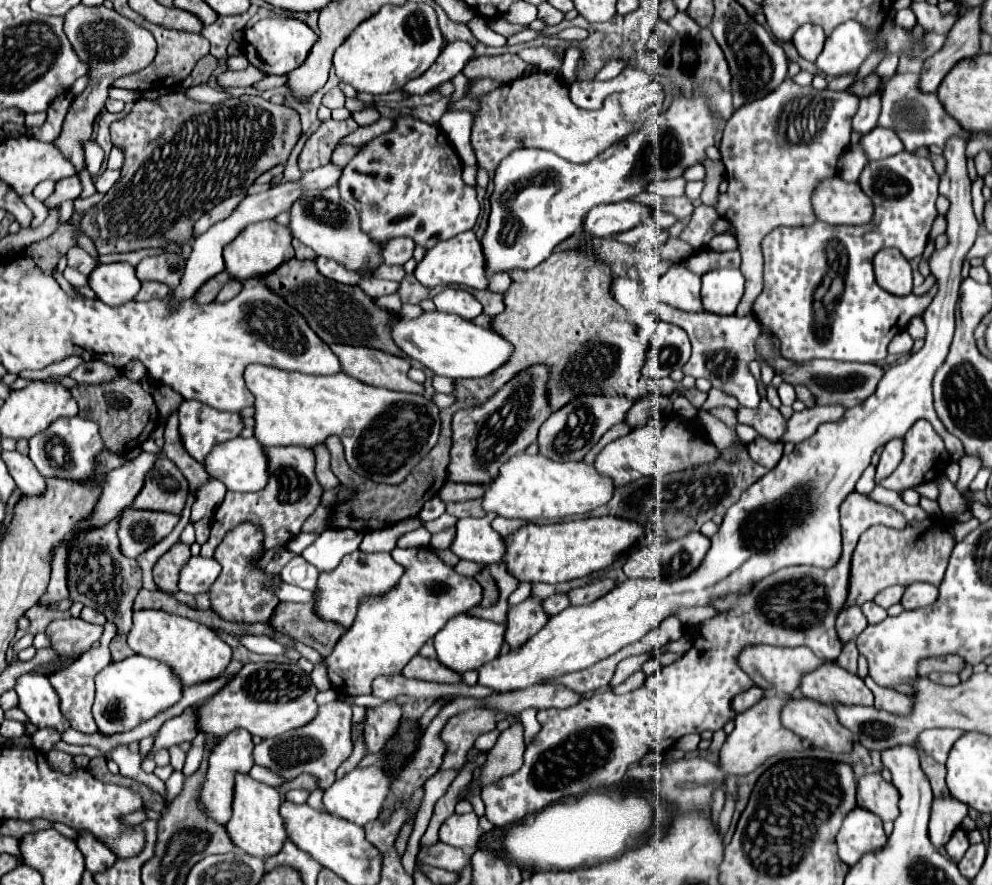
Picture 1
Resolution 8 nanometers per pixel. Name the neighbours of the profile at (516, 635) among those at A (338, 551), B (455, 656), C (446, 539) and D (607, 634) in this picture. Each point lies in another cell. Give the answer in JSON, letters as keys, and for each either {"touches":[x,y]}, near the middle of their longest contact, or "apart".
{"A":"apart","B":{"touches":[504,632]},"C":"apart","D":{"touches":[531,636]}}

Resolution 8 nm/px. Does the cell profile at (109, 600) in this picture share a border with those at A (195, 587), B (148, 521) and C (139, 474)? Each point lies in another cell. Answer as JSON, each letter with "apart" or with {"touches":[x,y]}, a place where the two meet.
{"A":"apart","B":{"touches":[119,541]},"C":{"touches":[105,523]}}

